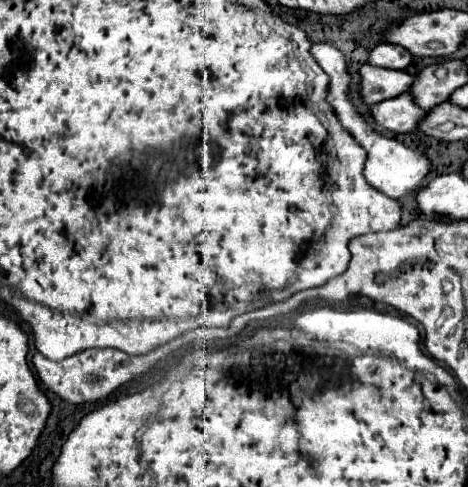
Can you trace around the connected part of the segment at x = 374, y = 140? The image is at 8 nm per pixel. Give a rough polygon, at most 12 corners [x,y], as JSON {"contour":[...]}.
{"contour":[[311,54],[329,74],[327,100],[369,152],[365,178],[391,198],[415,194],[433,162],[371,128],[349,94],[343,54]]}

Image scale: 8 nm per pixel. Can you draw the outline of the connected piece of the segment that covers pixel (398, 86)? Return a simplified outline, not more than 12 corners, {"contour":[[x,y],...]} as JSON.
{"contour":[[363,64],[361,96],[379,104],[409,92],[415,76]]}

